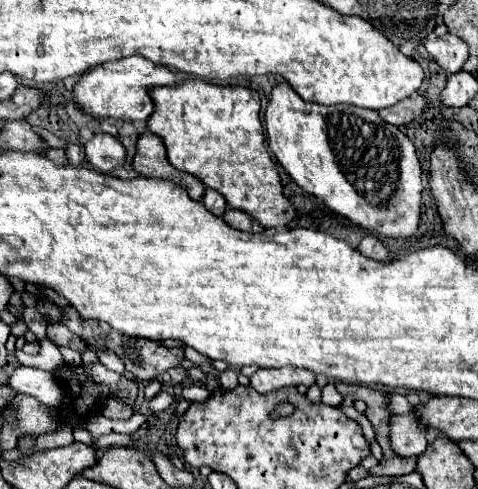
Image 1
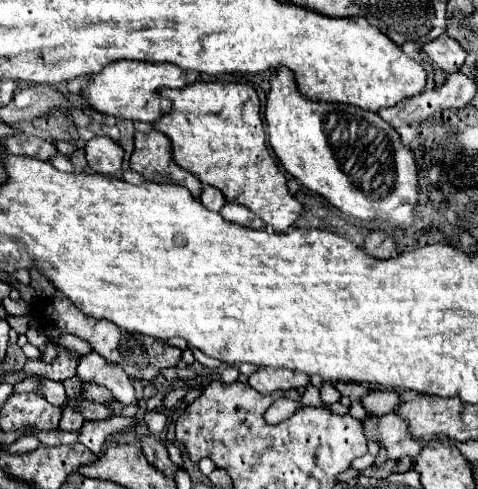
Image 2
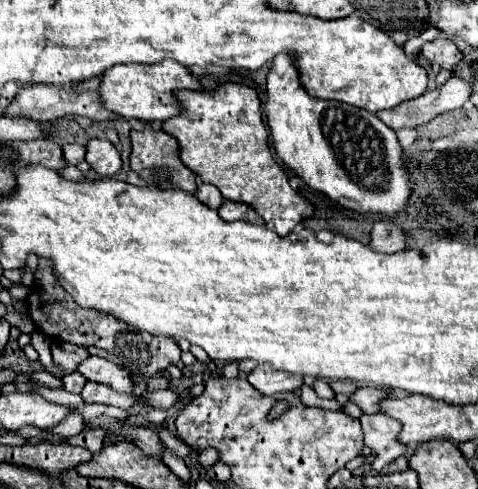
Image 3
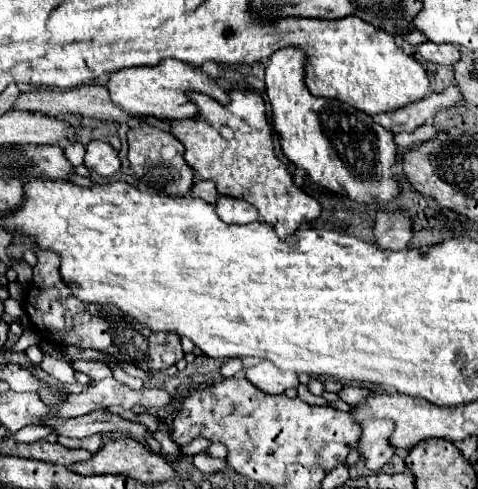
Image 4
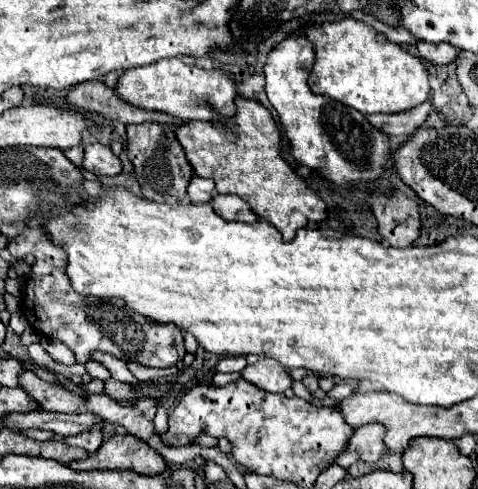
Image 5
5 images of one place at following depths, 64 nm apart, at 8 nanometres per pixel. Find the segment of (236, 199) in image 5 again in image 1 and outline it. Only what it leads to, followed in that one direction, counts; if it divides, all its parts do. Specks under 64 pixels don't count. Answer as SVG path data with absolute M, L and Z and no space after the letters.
M228 208L222 218L224 218L224 222L228 226L232 226L236 230L244 230L244 232L250 232L250 234L256 234L256 232L262 232L264 230L256 220L252 220L250 216L246 216L246 212L240 212L240 210Z

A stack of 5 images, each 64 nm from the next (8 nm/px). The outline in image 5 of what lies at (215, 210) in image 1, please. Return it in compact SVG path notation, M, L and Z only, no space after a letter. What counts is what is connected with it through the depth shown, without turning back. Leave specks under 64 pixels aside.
M194 176L188 186L188 196L192 202L210 202L214 194L214 182Z

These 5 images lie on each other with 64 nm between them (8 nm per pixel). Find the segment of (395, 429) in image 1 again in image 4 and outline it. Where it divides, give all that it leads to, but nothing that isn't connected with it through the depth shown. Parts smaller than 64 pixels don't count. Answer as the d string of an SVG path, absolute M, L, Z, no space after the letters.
M364 420L358 450L372 472L380 472L380 468L396 454L396 448L388 444L388 436L392 436L392 420Z

